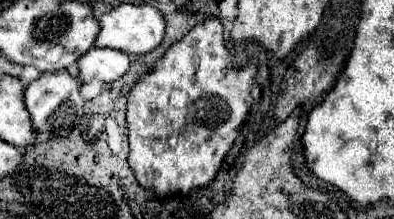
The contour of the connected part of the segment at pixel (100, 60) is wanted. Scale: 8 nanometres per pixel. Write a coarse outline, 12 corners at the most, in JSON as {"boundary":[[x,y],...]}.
{"boundary":[[91,48],[77,60],[77,78],[115,82],[131,64],[121,50]]}

